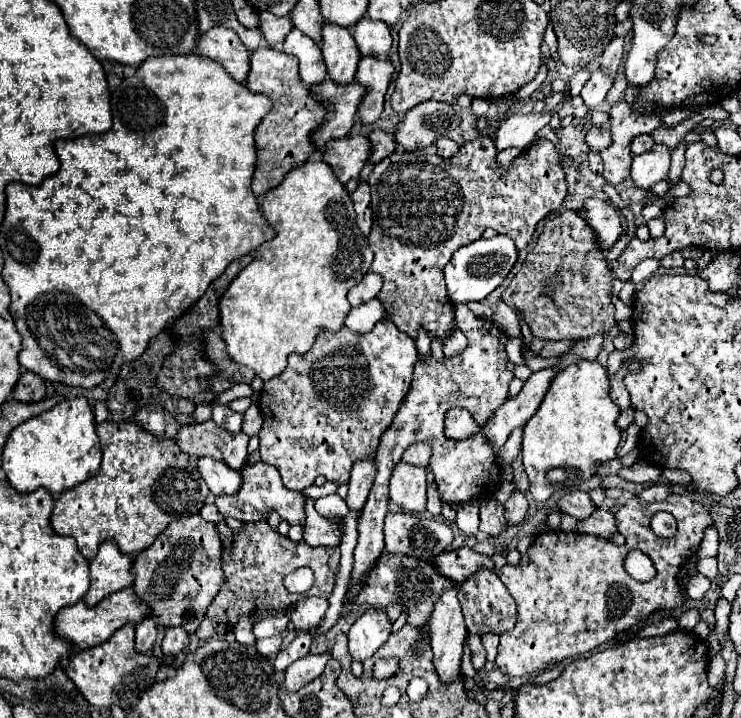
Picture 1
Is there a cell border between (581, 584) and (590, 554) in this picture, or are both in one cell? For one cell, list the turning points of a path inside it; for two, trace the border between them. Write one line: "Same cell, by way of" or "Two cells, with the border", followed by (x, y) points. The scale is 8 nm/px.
Same cell, by way of (582, 577)

